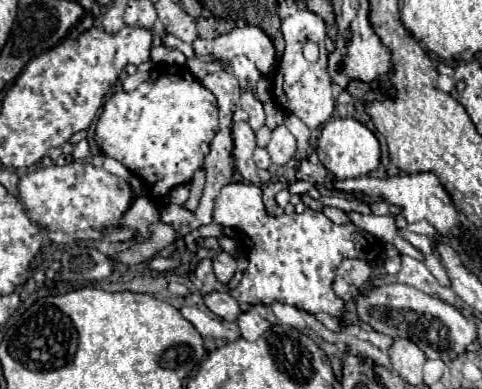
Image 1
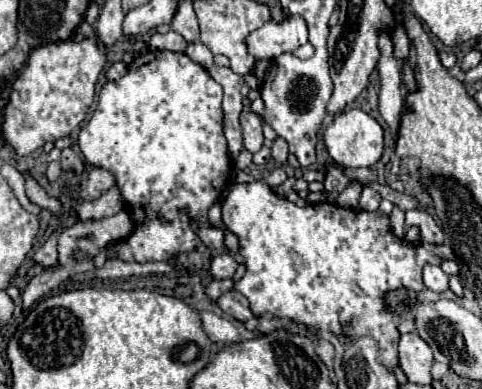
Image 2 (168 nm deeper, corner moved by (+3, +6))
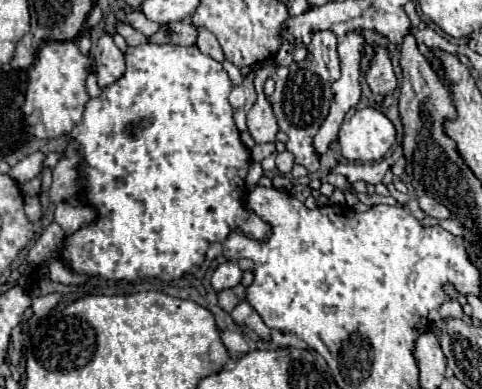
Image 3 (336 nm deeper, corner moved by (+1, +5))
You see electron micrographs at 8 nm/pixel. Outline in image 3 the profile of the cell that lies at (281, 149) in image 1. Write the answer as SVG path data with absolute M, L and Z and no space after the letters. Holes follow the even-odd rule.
M282 151L276 155L276 169L284 175L288 175L292 171L294 165L294 155L290 155L290 151Z

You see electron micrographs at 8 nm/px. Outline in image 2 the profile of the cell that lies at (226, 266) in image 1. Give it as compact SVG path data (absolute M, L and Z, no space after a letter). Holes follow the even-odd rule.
M224 252L224 254L218 254L218 256L212 258L210 272L212 272L212 276L216 280L224 280L224 278L232 278L234 272L236 272L236 268L238 268L236 260L228 252Z

